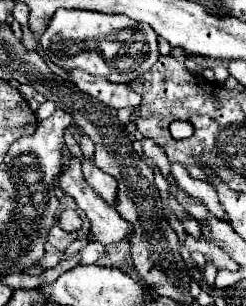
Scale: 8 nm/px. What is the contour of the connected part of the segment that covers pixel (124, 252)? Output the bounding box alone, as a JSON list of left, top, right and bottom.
[97,241,135,279]

